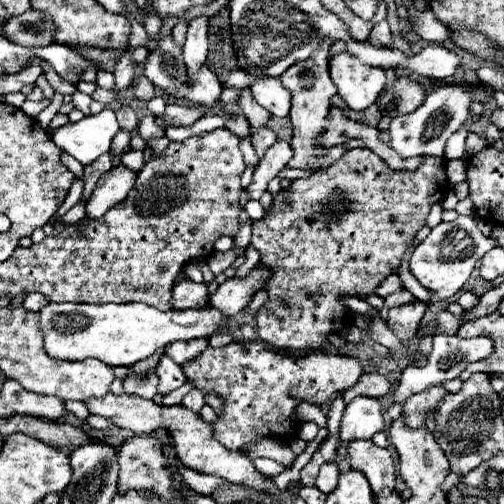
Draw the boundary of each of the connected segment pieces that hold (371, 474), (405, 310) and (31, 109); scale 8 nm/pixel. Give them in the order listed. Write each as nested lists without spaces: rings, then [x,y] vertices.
[[[371,440],[351,442],[349,458],[351,468],[365,474],[369,480],[375,498],[383,488],[395,488],[395,466],[387,448],[375,446]]]
[[[419,300],[413,304],[391,308],[389,316],[387,316],[387,324],[403,342],[409,342],[417,336],[425,310],[427,310],[427,304],[419,302]]]
[[[25,100],[23,106],[21,106],[21,110],[23,110],[25,114],[29,114],[31,118],[37,118],[39,112],[41,112],[43,108],[47,108],[47,106],[49,106],[49,100],[43,100],[43,102],[31,102],[31,100]]]

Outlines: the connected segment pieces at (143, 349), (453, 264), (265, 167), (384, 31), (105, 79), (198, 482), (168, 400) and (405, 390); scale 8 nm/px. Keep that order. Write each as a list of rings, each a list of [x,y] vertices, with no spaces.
[[[51,302],[45,308],[39,310],[41,318],[41,332],[43,332],[43,346],[51,358],[57,360],[85,360],[85,358],[99,358],[101,362],[109,366],[133,366],[139,360],[149,358],[157,348],[163,348],[175,340],[191,340],[191,338],[207,338],[215,332],[219,332],[227,318],[213,310],[211,306],[203,306],[199,310],[169,310],[161,312],[157,308],[145,306],[141,302],[131,304],[73,304],[73,302]]]
[[[457,216],[455,222],[441,222],[437,224],[431,234],[415,248],[411,260],[409,260],[409,270],[411,274],[419,280],[421,286],[431,288],[437,294],[437,300],[449,300],[453,298],[463,284],[467,282],[469,274],[473,272],[477,260],[485,256],[491,248],[497,244],[489,238],[483,236],[483,232],[477,226],[477,216]]]
[[[275,142],[267,154],[263,156],[263,160],[257,164],[255,172],[253,172],[253,182],[245,188],[245,192],[249,194],[251,200],[259,200],[263,196],[263,192],[267,190],[269,180],[273,180],[289,162],[289,158],[293,156],[293,150],[289,146],[289,142]]]
[[[383,20],[383,22],[379,22],[373,30],[371,30],[371,34],[369,34],[369,40],[371,40],[371,44],[375,44],[375,46],[391,46],[393,42],[391,42],[391,32],[389,32],[389,24]]]
[[[99,70],[97,72],[97,86],[99,88],[105,88],[105,90],[113,90],[115,88],[115,76],[111,72]]]
[[[177,458],[175,466],[183,480],[197,493],[209,495],[224,484],[224,480],[216,476],[199,474],[184,466]]]
[[[187,380],[183,386],[177,388],[176,390],[170,392],[163,399],[162,404],[164,406],[173,406],[182,404],[184,396],[189,393],[194,388],[194,385],[191,381]]]
[[[435,336],[433,338],[433,352],[429,354],[427,364],[423,368],[407,366],[403,370],[399,386],[397,386],[395,394],[393,394],[393,402],[405,402],[409,396],[413,396],[417,392],[423,392],[423,390],[427,390],[431,386],[443,384],[445,380],[457,378],[471,362],[483,360],[491,352],[493,352],[493,342],[491,342],[491,338],[485,338],[485,336],[477,336],[477,338],[469,338],[469,340],[463,340],[459,336]]]

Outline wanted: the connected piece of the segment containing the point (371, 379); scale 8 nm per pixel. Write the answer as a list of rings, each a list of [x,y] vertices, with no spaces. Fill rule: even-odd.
[[[365,372],[355,386],[351,386],[349,390],[345,390],[343,398],[345,398],[345,404],[349,404],[353,398],[357,396],[369,396],[369,398],[383,398],[387,396],[391,390],[391,384],[385,376],[377,374],[377,372]]]

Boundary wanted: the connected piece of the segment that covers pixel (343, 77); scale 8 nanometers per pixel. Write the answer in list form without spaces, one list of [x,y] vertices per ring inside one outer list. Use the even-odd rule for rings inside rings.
[[[337,54],[329,62],[331,80],[337,86],[337,94],[351,110],[365,110],[377,102],[377,96],[385,84],[385,70],[363,64],[353,54]]]

